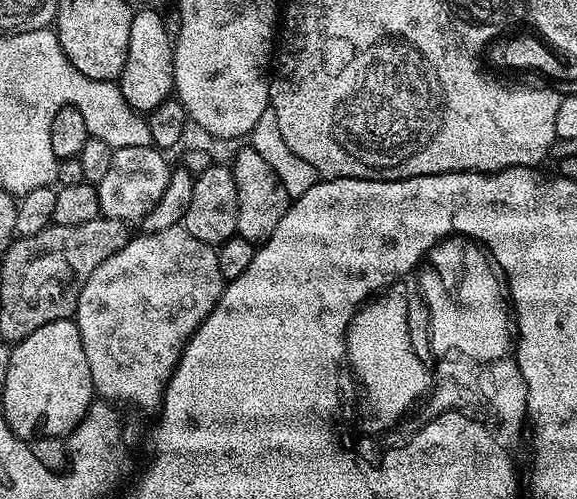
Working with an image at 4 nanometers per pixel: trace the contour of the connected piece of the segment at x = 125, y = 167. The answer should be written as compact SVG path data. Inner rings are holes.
M151 144L114 150L107 174L97 185L102 217L130 224L142 220L167 188L172 171L165 158L166 155Z

